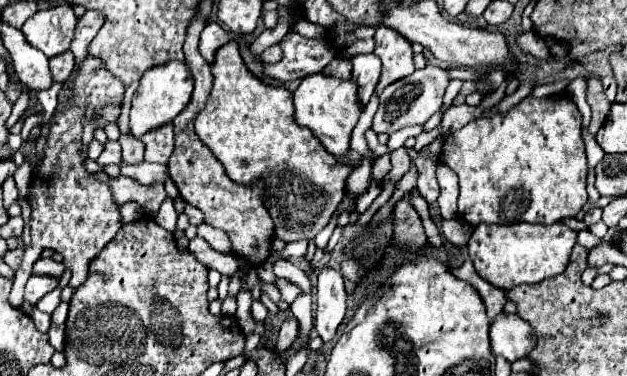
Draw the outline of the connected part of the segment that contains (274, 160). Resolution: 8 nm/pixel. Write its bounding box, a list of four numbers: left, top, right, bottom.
[194,41,352,243]

